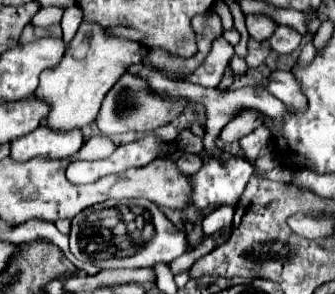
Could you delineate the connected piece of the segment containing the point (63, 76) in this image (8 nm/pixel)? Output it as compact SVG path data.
M82 23L62 61L52 69L42 71L40 85L34 91L34 97L50 105L46 125L54 131L70 131L94 123L108 89L118 81L120 75L126 73L128 65L140 63L146 51L148 49L136 45L136 41L106 35L100 25Z

